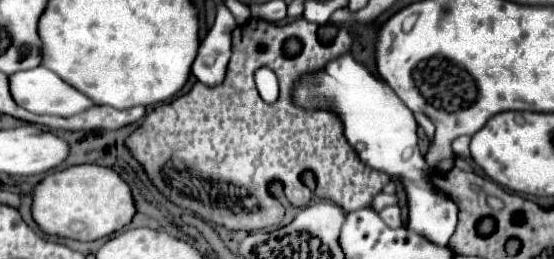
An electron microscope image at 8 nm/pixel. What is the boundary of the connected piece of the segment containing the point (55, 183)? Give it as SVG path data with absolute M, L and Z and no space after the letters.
M74 165L50 173L36 185L32 215L48 235L96 241L126 227L136 215L136 207L130 185L114 169L102 165Z

